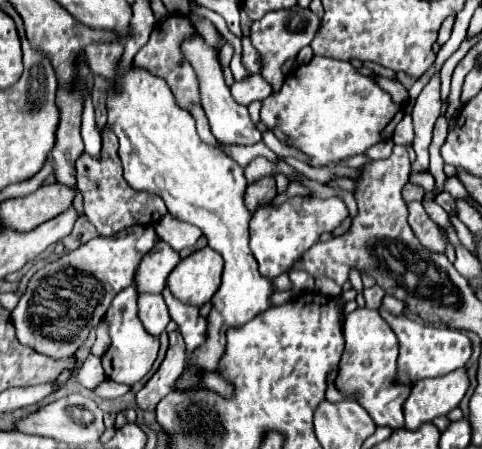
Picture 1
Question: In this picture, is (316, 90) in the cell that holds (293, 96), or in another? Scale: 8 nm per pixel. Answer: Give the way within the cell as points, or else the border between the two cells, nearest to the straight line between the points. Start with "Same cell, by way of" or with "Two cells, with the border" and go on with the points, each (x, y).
Same cell, by way of (305, 98)

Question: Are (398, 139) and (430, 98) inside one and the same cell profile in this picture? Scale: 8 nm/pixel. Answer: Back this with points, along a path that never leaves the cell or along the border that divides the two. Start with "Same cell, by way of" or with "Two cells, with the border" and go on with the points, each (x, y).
Two cells, with the border (411, 115), (412, 122), (414, 122), (415, 134), (414, 142), (412, 142), (411, 146)

